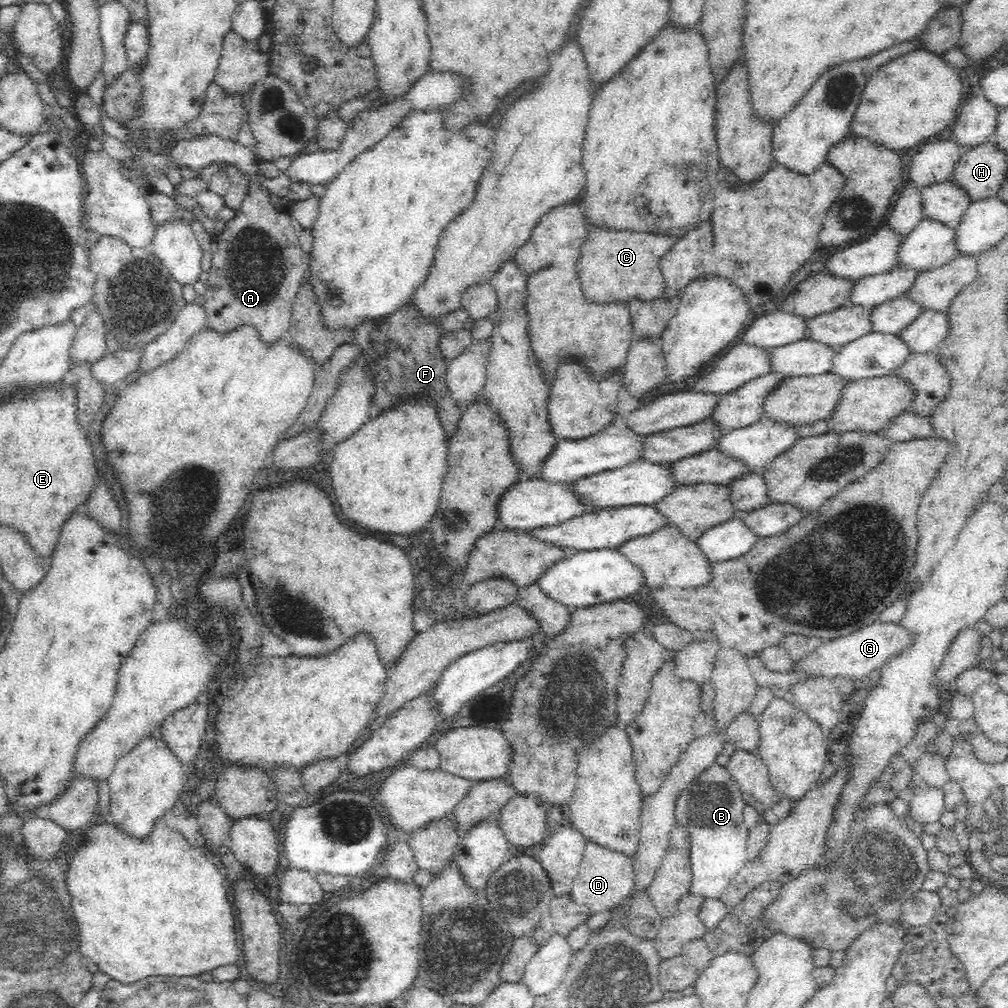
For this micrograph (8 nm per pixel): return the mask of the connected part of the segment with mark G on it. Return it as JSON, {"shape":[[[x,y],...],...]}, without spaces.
{"shape":[[[876,621],[846,636],[822,643],[813,653],[810,653],[801,663],[793,664],[790,672],[796,670],[811,672],[820,676],[845,676],[853,681],[867,679],[872,670],[881,670],[883,666],[902,651],[913,645],[915,632],[904,628],[899,622]]]}

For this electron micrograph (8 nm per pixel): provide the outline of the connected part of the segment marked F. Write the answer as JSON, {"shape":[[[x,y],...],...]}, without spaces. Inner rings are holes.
{"shape":[[[411,302],[400,307],[398,311],[380,319],[359,326],[353,335],[361,352],[375,360],[375,381],[377,389],[374,396],[375,413],[400,408],[404,402],[418,402],[425,398],[436,408],[436,419],[444,429],[446,445],[454,436],[463,410],[455,407],[450,392],[446,388],[447,359],[440,351],[441,332],[437,326],[427,324],[424,319],[416,319],[412,313]]]}

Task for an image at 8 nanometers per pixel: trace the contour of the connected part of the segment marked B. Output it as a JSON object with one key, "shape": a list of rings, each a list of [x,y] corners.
{"shape":[[[714,764],[706,774],[698,776],[686,791],[678,796],[676,820],[686,825],[690,833],[692,886],[690,894],[702,899],[721,899],[732,879],[747,861],[748,827],[743,820],[745,801],[739,785],[730,777],[725,766]]]}

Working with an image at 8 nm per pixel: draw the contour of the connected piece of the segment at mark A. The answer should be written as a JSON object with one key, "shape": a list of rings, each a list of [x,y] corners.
{"shape":[[[250,178],[249,181],[249,191],[237,208],[236,216],[225,223],[225,229],[218,236],[211,239],[212,267],[205,276],[206,302],[203,308],[208,329],[226,334],[234,332],[238,326],[250,326],[258,332],[262,343],[270,346],[282,340],[290,327],[293,303],[304,280],[304,256],[298,242],[302,227],[290,216],[284,203],[275,200],[258,181]]]}

